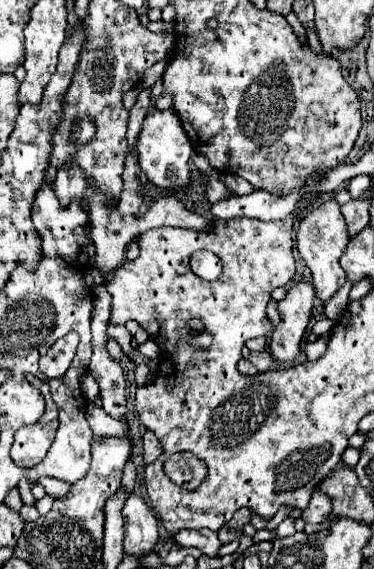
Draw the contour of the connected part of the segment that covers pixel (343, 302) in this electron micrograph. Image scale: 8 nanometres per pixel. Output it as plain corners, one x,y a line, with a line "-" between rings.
343,286
343,288
341,288
329,302
325,302
323,312
325,312
325,316
327,316
329,320
337,322
337,320
341,318
345,306
349,304
349,290
351,290
351,286

